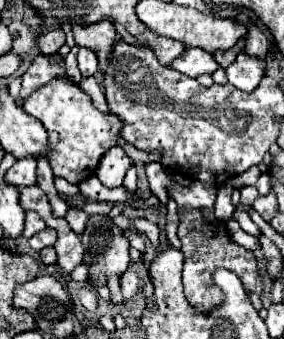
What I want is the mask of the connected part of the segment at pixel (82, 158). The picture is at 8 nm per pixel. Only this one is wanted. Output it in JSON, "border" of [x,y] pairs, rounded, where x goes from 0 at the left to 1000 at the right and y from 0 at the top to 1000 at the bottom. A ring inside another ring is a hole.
{"border":[[[201,230],[144,254],[81,301],[81,324],[158,372],[180,425],[173,478],[187,513],[229,525],[250,543],[278,543],[335,513],[356,460],[412,425],[412,401],[433,372],[405,336],[349,330],[327,313],[313,277],[292,271],[250,230]]]}

